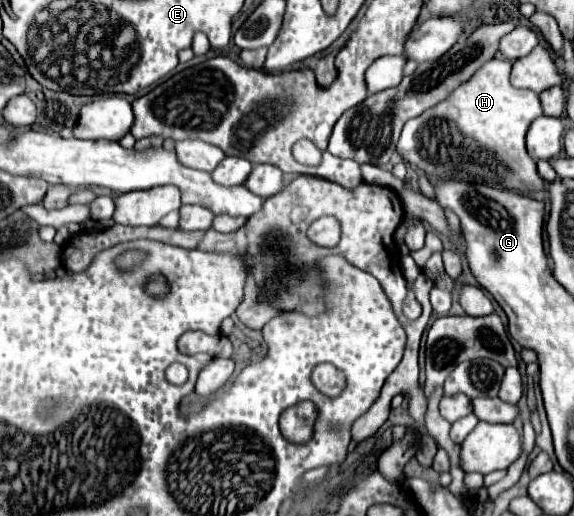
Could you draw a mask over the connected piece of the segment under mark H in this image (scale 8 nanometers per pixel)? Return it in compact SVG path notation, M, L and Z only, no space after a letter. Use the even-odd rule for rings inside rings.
M488 61L470 81L454 89L446 101L410 119L398 141L402 159L420 167L430 177L442 177L454 173L454 169L462 169L480 175L488 185L500 185L520 193L544 189L546 185L536 173L536 161L526 151L528 127L536 117L544 115L542 105L534 91L510 85L510 71L510 61ZM448 125L454 125L460 135L448 135Z

